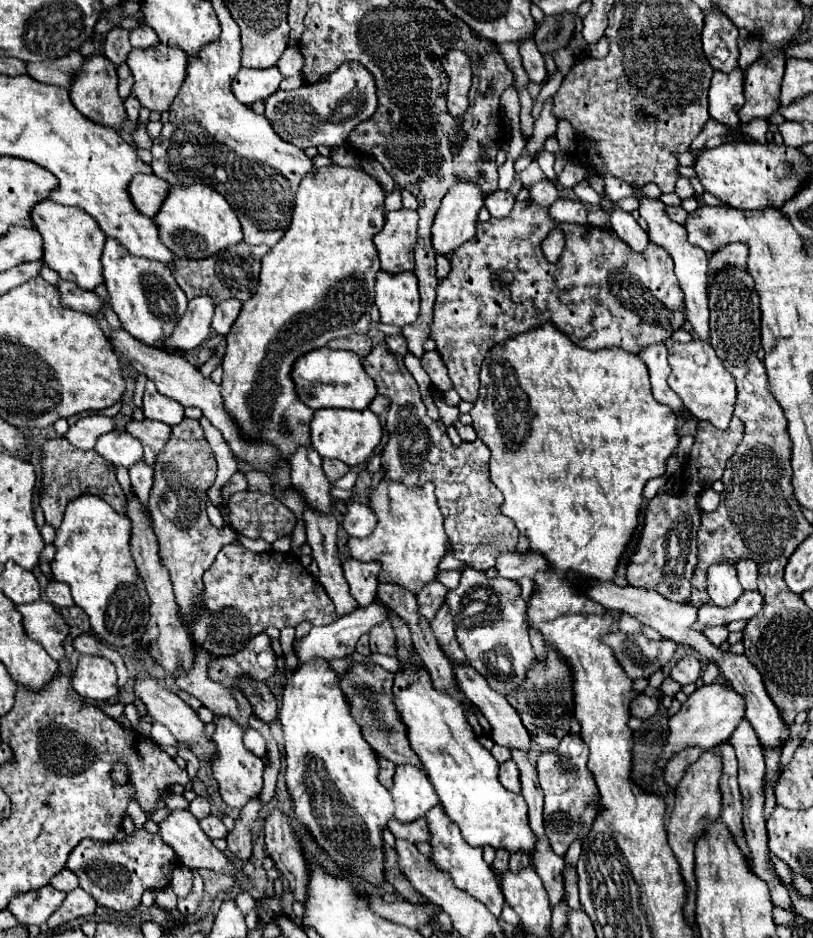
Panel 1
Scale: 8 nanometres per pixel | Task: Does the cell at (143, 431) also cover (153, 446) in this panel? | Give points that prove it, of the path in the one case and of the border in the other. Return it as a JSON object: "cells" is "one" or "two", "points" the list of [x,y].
{"cells":"one","points":[[148,439]]}

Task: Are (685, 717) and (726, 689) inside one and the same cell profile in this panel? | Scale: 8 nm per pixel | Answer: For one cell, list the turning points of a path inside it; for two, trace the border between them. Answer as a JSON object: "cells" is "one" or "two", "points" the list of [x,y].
{"cells":"one","points":[[712,717]]}

